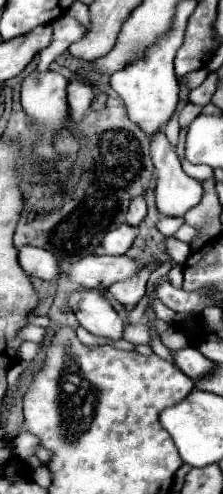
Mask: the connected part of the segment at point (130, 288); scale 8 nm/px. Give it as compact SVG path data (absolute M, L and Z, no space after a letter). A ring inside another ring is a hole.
M146 264L144 270L140 270L140 274L136 274L136 278L128 278L124 282L112 284L112 288L108 288L112 292L112 296L122 304L122 306L136 306L140 302L140 298L144 296L146 290L146 280L150 276L150 272L154 270L154 266Z

